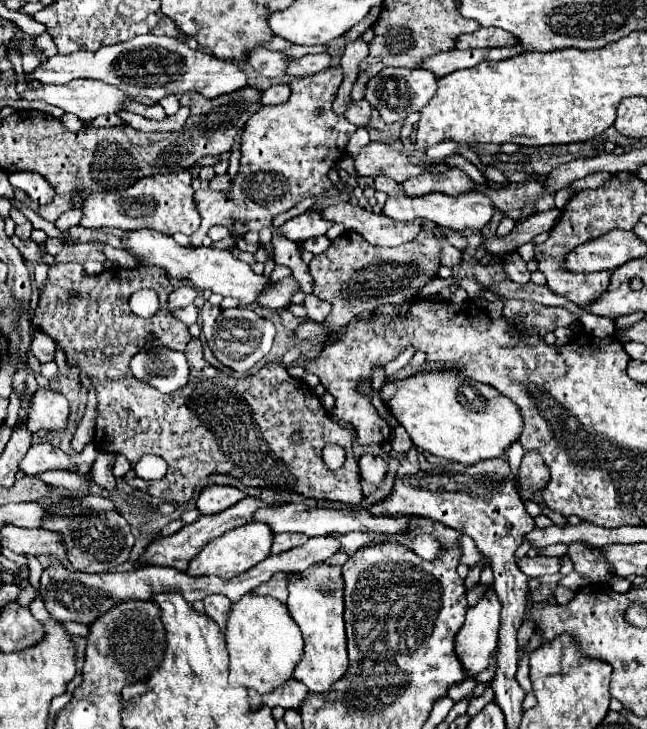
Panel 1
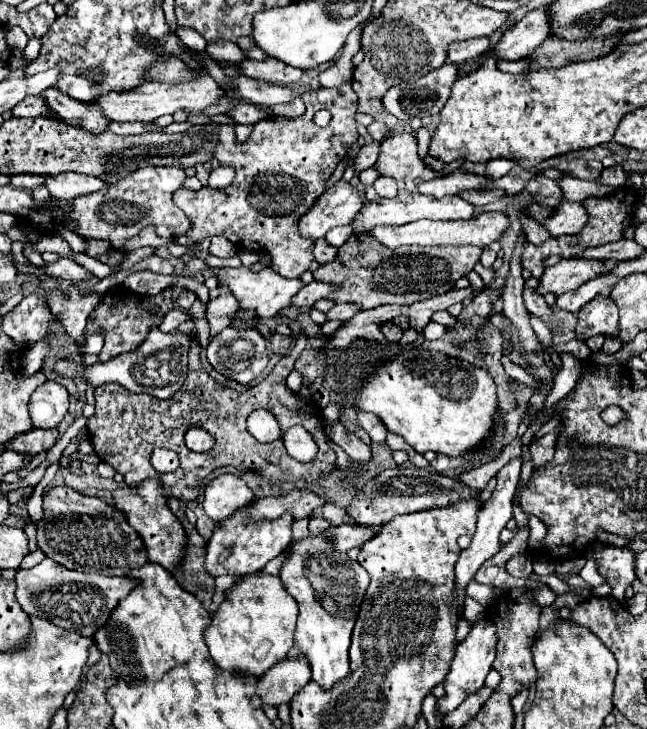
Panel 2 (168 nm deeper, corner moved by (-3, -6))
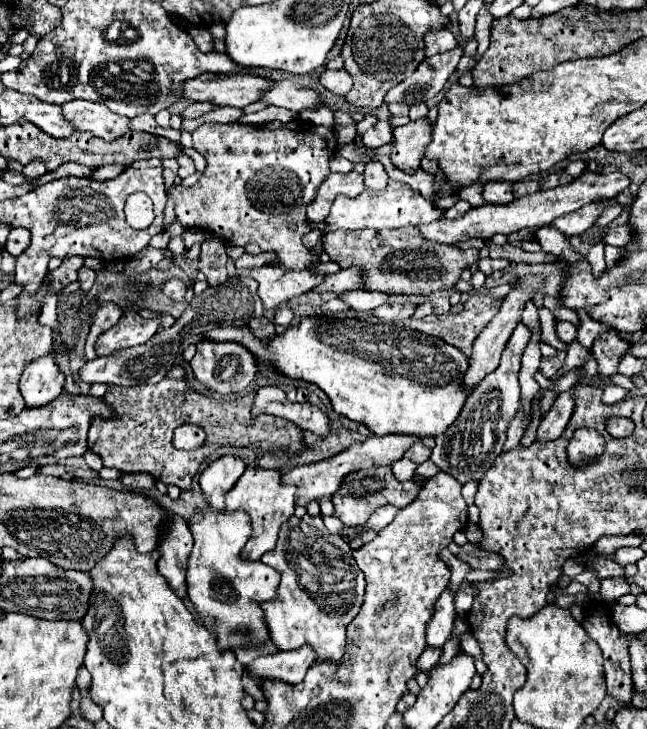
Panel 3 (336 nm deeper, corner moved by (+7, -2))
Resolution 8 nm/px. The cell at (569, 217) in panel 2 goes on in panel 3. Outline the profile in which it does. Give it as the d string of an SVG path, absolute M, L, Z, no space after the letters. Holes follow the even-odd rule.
M598 203L584 205L582 209L578 209L574 213L566 213L566 217L558 217L558 221L552 221L552 227L556 227L566 237L580 235L582 231L592 227L592 223L602 215L604 209L606 209L606 205L598 205Z

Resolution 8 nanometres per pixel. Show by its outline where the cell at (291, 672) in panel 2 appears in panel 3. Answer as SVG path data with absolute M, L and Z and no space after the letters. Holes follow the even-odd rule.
M304 645L294 651L276 651L270 655L262 655L246 667L246 673L250 679L258 683L268 679L284 683L300 683L314 661L316 661L314 651L308 645Z

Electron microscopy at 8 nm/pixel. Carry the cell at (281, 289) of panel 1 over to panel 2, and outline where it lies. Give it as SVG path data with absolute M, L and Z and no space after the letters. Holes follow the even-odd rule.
M314 281L310 285L306 285L294 299L292 305L294 307L312 307L318 299L326 299L332 291L336 291L338 287L334 283L322 283L322 281Z

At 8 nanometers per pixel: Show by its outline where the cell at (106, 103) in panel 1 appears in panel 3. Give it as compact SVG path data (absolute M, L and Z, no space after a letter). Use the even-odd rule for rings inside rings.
M202 73L180 85L182 99L188 101L210 101L214 105L246 107L260 99L260 91L270 87L270 81L250 73Z

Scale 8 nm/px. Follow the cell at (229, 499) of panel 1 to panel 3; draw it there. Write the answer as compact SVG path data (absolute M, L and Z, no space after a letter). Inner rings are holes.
M224 455L212 461L200 475L200 487L202 487L204 501L218 511L224 509L224 495L236 485L244 469L246 469L244 461L236 455Z

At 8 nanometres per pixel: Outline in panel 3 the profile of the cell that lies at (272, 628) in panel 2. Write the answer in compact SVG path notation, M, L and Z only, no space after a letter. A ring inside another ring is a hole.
M198 511L188 523L194 549L188 559L188 597L194 603L200 619L210 619L214 625L214 639L218 649L238 649L264 645L270 639L270 631L262 613L262 603L278 597L280 577L262 561L244 561L240 557L242 547L250 535L250 519L244 511Z

